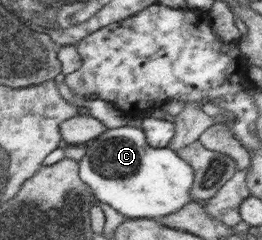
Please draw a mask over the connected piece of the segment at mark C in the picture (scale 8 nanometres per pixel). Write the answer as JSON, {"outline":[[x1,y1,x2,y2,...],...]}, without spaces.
{"outline":[[121,126,111,128,86,144,87,150,80,162,80,176,88,185,98,201,108,204,125,218,158,219,180,212,192,203,191,190,196,178,195,169,180,154,169,147,151,146,147,133,142,127]]}

